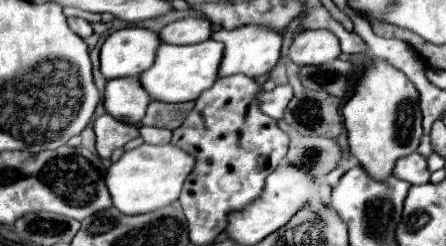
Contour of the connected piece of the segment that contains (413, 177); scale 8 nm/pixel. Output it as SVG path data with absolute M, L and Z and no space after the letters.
M412 153L412 155L406 155L404 159L398 159L394 165L394 175L412 185L428 183L428 177L430 177L426 169L426 159L420 153Z

